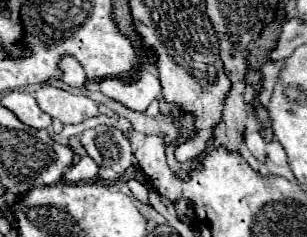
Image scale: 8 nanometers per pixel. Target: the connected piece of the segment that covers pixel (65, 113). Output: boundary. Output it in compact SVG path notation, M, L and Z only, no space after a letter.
M42 85L34 93L40 109L54 119L60 119L64 125L68 123L82 123L90 117L98 115L98 105L86 95L74 95L70 91Z

